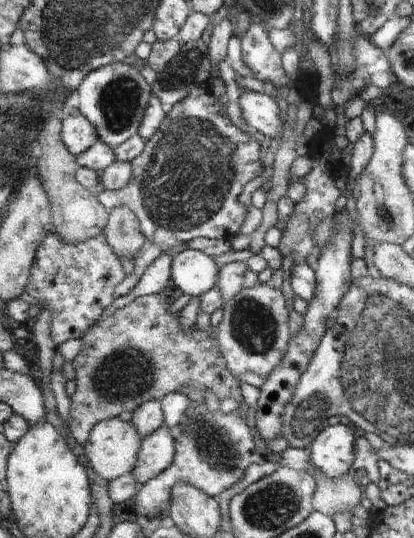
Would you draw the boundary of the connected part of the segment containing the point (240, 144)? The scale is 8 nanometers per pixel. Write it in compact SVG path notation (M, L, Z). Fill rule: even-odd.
M203 78L203 84L201 80L188 90L188 94L167 108L167 113L164 115L164 120L160 122L158 130L145 140L144 143L144 152L138 157L135 158L131 164L133 166L133 175L132 180L128 186L120 189L119 191L108 191L106 188L102 192L97 194L97 197L100 199L100 202L110 211L111 209L116 208L116 206L128 206L134 214L138 217L138 220L141 222L141 229L144 233L145 240L152 242L154 246L158 246L158 250L162 250L162 253L170 248L176 248L176 246L182 246L186 244L188 240L196 238L197 236L204 236L204 238L224 238L224 240L230 240L236 235L236 231L240 228L242 222L244 222L244 216L246 216L246 206L238 202L238 196L242 192L242 188L246 183L251 183L252 178L260 176L262 174L262 168L260 168L260 145L256 140L254 140L250 134L242 132L236 126L232 125L230 119L228 118L227 105L222 106L220 100L214 98L210 88L208 87L208 82Z

